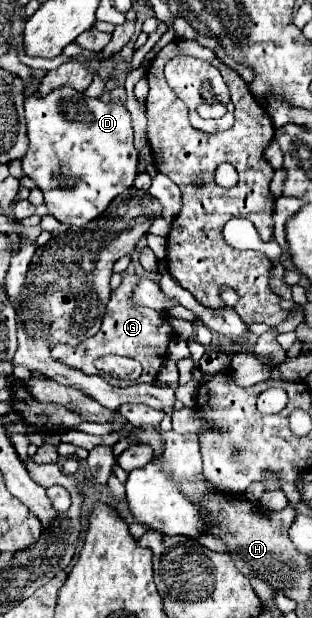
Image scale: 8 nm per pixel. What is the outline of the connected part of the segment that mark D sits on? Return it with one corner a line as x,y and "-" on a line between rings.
57,88
49,96
29,94
25,100
29,152
23,158
23,172
37,182
45,194
45,206
51,214
67,226
85,226
105,212
111,200
133,186
137,176
137,150
133,146
133,126
127,108
117,102
103,102
101,98
87,98
73,88

